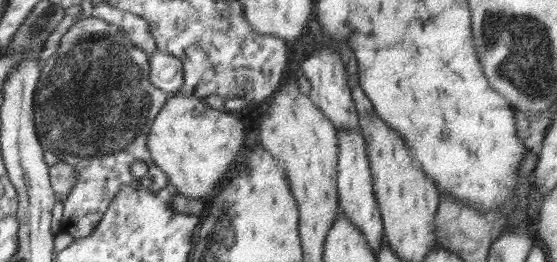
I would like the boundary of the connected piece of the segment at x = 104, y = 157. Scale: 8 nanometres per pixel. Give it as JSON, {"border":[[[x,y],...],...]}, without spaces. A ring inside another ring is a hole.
{"border":[[[100,17],[81,18],[78,20],[64,35],[61,37],[58,49],[56,52],[48,58],[46,65],[42,68],[40,77],[38,80],[38,87],[36,87],[36,93],[34,93],[33,111],[35,112],[35,131],[37,139],[39,140],[42,150],[50,150],[56,154],[56,157],[60,158],[60,162],[66,163],[68,166],[72,166],[76,175],[75,185],[72,190],[68,193],[67,199],[63,203],[63,216],[59,233],[69,233],[73,238],[84,238],[96,229],[98,223],[104,216],[106,208],[110,206],[110,202],[118,191],[122,187],[126,187],[130,184],[136,184],[140,189],[146,189],[154,193],[161,191],[166,185],[168,185],[168,175],[164,174],[164,171],[160,169],[153,161],[151,154],[147,149],[147,138],[154,122],[156,115],[162,110],[162,106],[166,103],[166,100],[171,96],[168,92],[158,89],[152,85],[149,80],[150,65],[148,61],[148,54],[142,50],[142,48],[135,46],[129,39],[126,39],[125,31],[112,24],[100,19]],[[140,161],[140,163],[146,163],[148,171],[146,175],[140,179],[136,179],[132,175],[130,167]]]}

